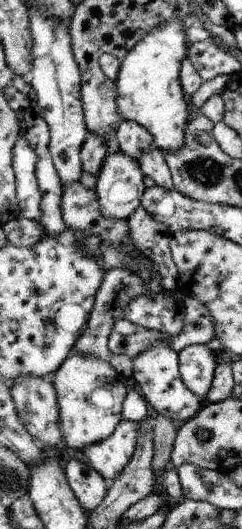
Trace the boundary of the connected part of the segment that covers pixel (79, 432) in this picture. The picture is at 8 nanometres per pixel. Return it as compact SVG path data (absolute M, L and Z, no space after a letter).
M70 354L51 377L59 396L60 426L68 453L74 454L107 440L123 420L123 402L128 390L125 378L107 360Z

